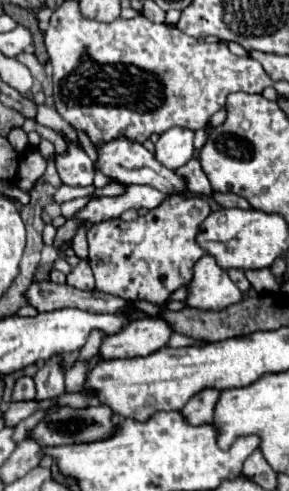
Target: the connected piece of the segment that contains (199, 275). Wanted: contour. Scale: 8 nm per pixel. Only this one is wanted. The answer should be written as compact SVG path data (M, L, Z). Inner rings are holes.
M204 254L194 264L194 276L188 284L186 306L198 310L224 310L242 300L242 292L228 278L228 272L216 264L216 260Z

